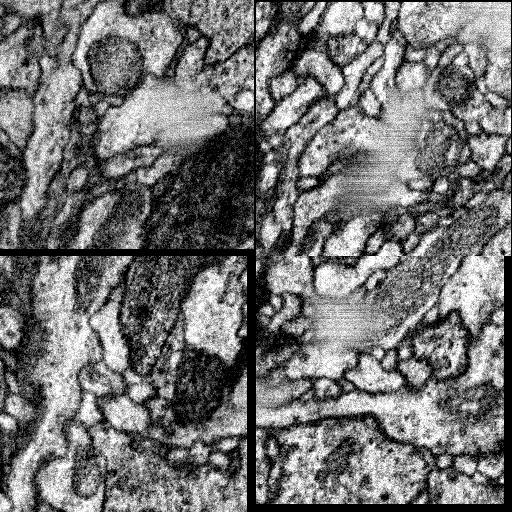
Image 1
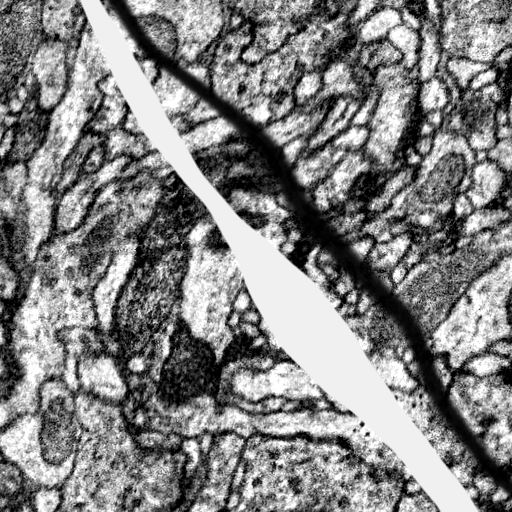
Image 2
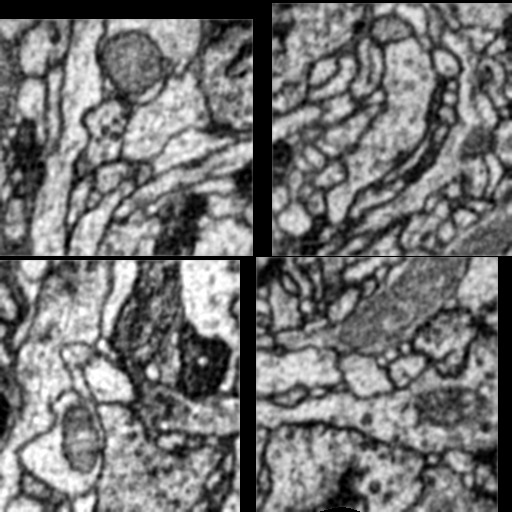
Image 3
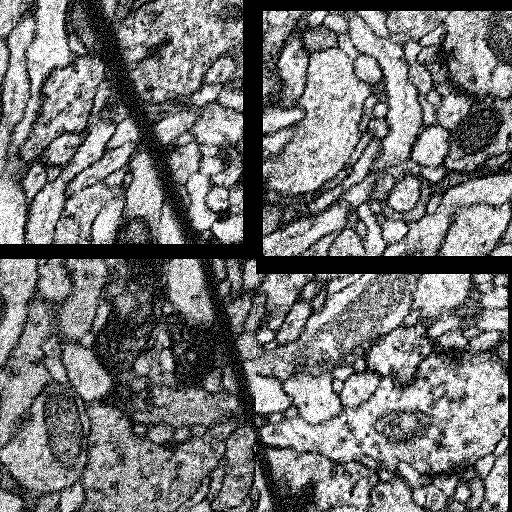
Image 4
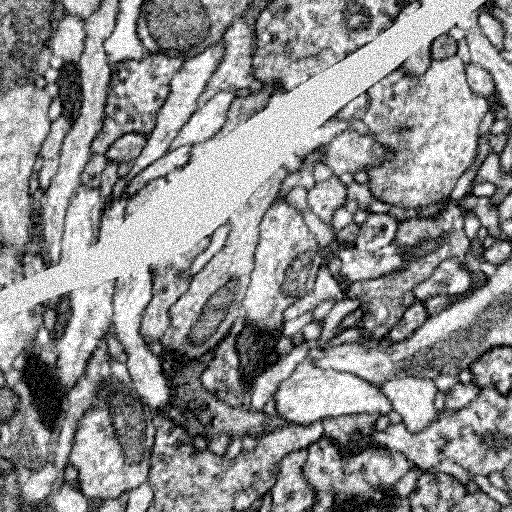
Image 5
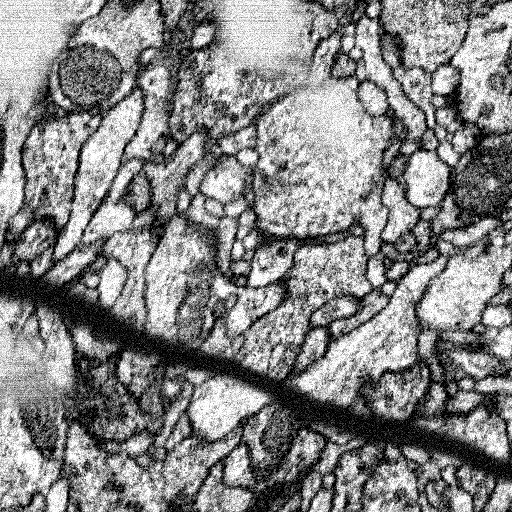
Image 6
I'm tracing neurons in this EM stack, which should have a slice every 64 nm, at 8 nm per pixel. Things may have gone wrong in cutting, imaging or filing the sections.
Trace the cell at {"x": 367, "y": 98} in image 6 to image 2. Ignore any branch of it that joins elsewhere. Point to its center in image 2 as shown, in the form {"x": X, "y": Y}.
{"x": 434, "y": 96}

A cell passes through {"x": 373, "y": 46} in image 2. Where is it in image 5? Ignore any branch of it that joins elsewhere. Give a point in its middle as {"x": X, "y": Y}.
{"x": 444, "y": 47}

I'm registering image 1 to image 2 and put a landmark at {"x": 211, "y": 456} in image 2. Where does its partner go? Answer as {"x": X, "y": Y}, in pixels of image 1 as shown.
{"x": 239, "y": 463}

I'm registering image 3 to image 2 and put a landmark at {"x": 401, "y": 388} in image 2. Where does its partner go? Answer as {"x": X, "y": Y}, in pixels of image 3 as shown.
{"x": 388, "y": 390}

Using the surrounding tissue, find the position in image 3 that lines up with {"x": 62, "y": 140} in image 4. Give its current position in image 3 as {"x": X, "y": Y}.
{"x": 100, "y": 174}

